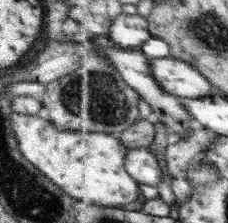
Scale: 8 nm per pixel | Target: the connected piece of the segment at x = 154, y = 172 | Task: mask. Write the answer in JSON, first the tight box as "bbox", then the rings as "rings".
{"bbox":[128,147,162,187],"rings":[[[148,147],[129,149],[128,172],[139,183],[156,187],[162,178],[162,166],[154,153]]]}

